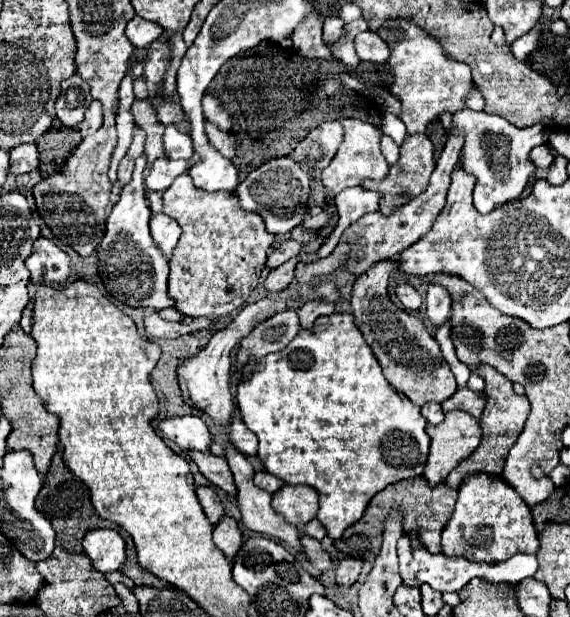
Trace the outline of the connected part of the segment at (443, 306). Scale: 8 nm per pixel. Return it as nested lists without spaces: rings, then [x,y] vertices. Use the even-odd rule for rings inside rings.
[[[429,284],[427,288],[427,300],[425,300],[425,312],[427,312],[427,320],[431,322],[431,326],[441,326],[447,318],[449,318],[449,310],[451,310],[451,298],[447,294],[445,288],[437,286],[437,284]]]

